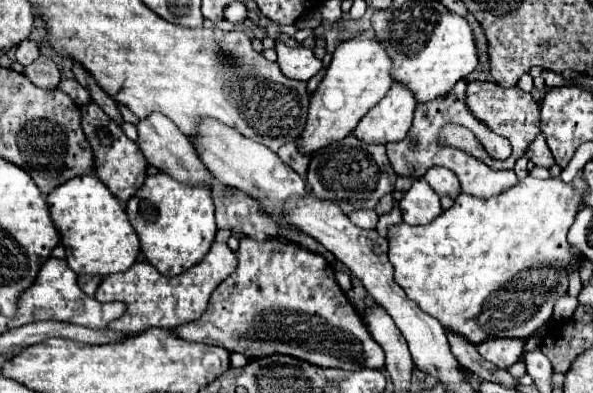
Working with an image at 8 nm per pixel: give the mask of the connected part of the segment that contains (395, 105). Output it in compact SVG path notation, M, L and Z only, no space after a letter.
M392 84L388 94L374 104L368 114L358 122L354 134L364 142L386 144L394 140L402 140L410 126L412 114L416 108L416 98L404 84Z

